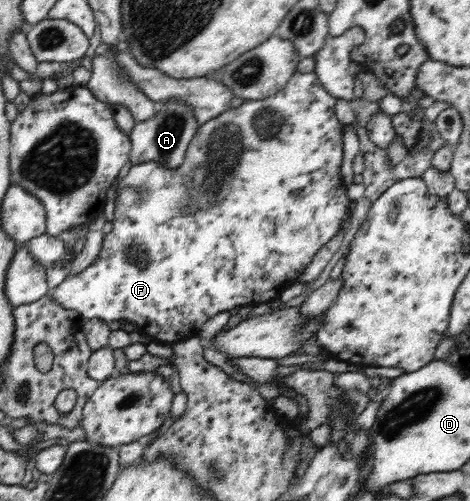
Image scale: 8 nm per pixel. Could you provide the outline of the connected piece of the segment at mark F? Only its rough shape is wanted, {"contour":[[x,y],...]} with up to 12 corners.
{"contour":[[317,76],[130,167],[48,299],[174,344],[353,217]]}

